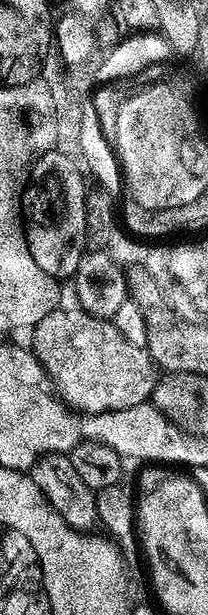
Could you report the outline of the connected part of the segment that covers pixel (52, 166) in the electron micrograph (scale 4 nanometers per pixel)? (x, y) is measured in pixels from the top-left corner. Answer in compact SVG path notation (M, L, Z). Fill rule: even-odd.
M50 149L33 162L22 191L22 225L30 256L34 256L34 264L46 276L57 280L73 277L89 245L86 228L89 187L84 186L84 178L85 171L77 159Z

